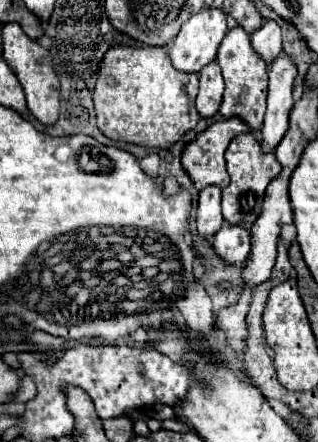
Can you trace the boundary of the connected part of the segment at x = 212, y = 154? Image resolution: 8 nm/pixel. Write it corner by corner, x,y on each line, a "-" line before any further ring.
229,117
229,119
221,119
213,125
209,125
203,133
199,133
191,143
185,145
183,149
183,155
181,155
181,163
183,163
183,169
189,173
189,177
193,179
197,191
201,191
203,187
207,185
219,185
219,187
225,187
229,183
229,175
227,175
227,169
225,169
225,149
229,145
229,141
237,135
237,133
251,133
249,125
239,119
239,117

